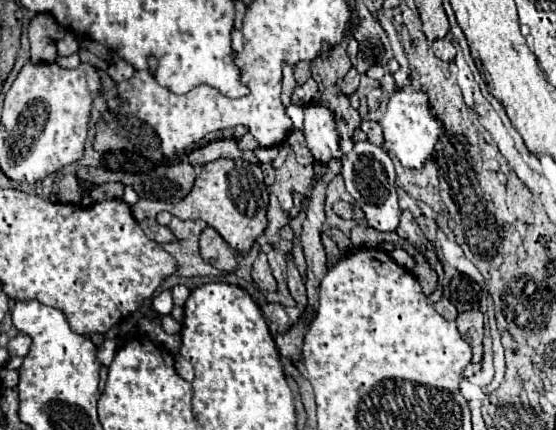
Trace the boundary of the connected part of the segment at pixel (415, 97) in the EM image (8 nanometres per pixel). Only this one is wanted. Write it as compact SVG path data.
M395 90L389 98L387 110L381 118L381 128L385 136L385 148L407 168L421 170L427 160L437 158L437 142L447 134L439 116L433 116L429 106L429 94L421 90Z

